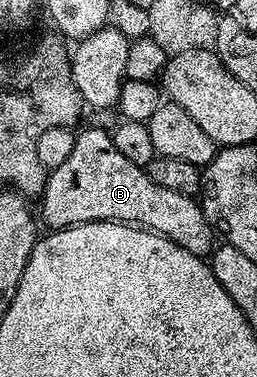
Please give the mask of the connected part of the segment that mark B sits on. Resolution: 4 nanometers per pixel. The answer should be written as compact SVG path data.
M100 127L86 128L73 141L68 156L56 168L51 168L39 203L39 218L42 223L44 218L48 229L73 227L76 223L127 223L155 231L174 241L174 245L182 245L182 249L201 257L211 256L214 250L212 225L199 202L191 195L154 185L147 170L134 165L134 161L126 161L114 149L111 134Z

